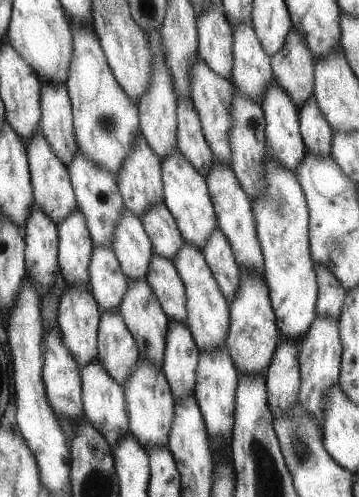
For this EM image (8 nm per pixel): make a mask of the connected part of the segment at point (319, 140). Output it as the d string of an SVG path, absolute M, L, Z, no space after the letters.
M313 93L303 102L298 110L298 123L301 140L307 151L315 156L331 156L329 146L331 146L332 130L327 124L323 114L319 112Z

